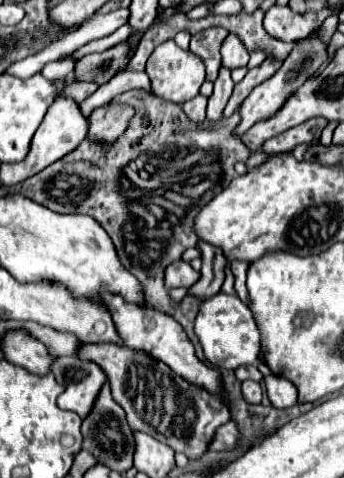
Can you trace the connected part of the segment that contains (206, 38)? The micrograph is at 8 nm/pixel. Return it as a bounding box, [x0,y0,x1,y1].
[190,27,228,81]

